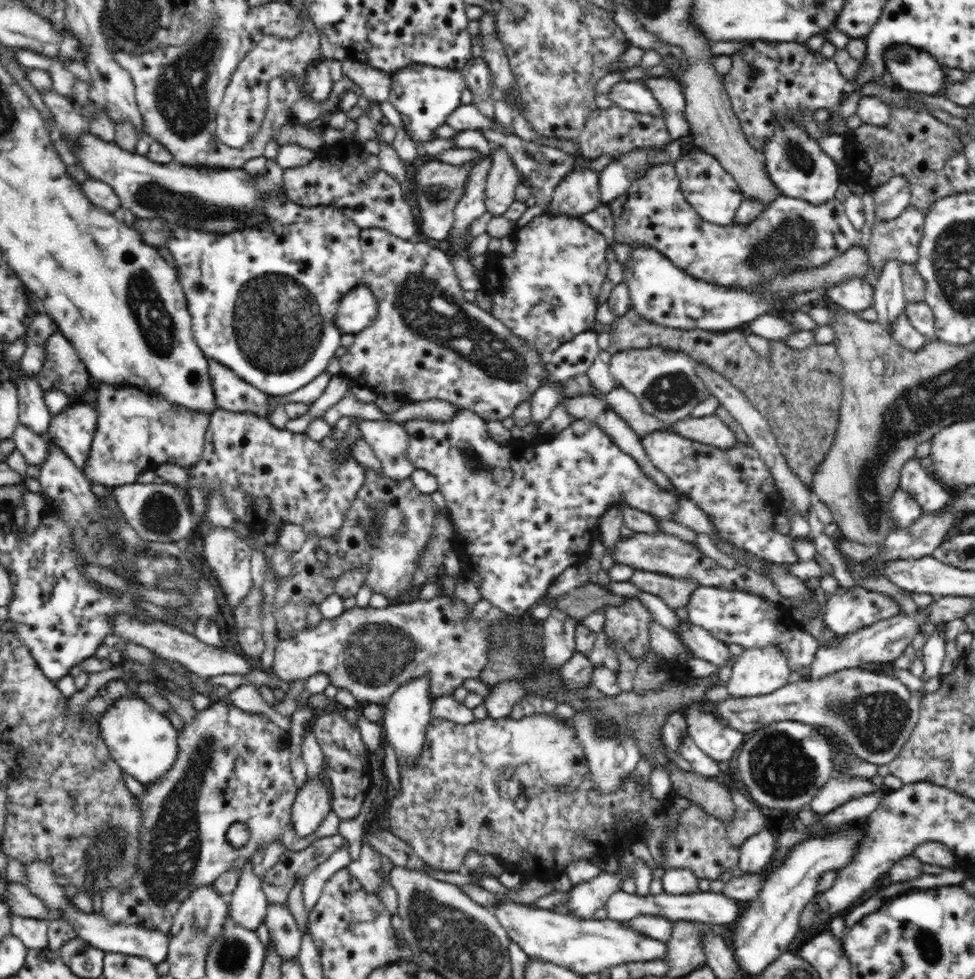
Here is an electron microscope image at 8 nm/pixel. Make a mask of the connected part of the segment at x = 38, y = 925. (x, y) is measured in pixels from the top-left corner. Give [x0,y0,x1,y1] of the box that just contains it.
[11,914,49,949]

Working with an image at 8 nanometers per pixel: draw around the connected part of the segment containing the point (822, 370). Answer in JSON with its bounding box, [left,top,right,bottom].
[592,307,845,490]

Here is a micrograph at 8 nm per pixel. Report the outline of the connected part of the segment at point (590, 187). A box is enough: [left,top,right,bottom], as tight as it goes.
[544,167,602,221]

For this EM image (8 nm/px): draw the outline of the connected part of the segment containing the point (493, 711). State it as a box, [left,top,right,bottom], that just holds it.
[483,681,524,718]

